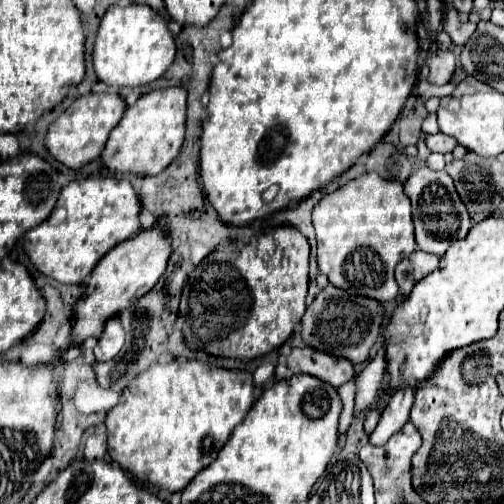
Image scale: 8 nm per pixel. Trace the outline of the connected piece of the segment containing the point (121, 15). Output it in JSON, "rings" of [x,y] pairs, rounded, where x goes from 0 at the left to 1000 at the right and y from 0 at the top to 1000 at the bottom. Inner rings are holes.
{"rings":[[[258,6],[254,14],[222,10],[202,42],[183,97],[183,125],[194,161],[214,173],[270,173],[294,169],[325,149],[349,109],[345,77],[329,42],[294,10]]]}

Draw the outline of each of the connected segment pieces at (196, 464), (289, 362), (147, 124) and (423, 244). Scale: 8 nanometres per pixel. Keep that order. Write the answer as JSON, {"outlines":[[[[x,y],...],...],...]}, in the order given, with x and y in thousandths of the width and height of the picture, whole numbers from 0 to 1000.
{"outlines":[[[[397,716],[310,720],[278,740],[266,760],[242,776],[234,804],[214,815],[206,835],[214,863],[214,903],[270,954],[298,958],[337,978],[361,974],[393,935],[401,935],[429,911],[429,899],[452,875],[464,847],[488,827],[504,800],[500,776],[504,768],[496,740],[480,744],[452,732],[417,732]]],[[[575,688],[556,700],[544,752],[571,752],[587,740],[607,740],[619,748],[631,748],[635,756],[647,756],[663,772],[683,764],[702,748],[702,728],[690,712],[663,708],[639,696],[623,696],[615,688]]],[[[361,173],[298,181],[246,220],[238,244],[222,256],[206,288],[206,300],[198,308],[202,323],[222,343],[313,347],[353,308],[365,280],[365,260],[369,260],[369,181]]],[[[845,327],[829,331],[806,359],[802,379],[817,403],[817,431],[821,431],[821,450],[825,450],[825,486],[837,498],[861,502],[861,506],[881,506],[885,494],[909,478],[921,474],[925,462],[937,450],[933,427],[913,399],[897,351],[885,339],[857,339]]]]}

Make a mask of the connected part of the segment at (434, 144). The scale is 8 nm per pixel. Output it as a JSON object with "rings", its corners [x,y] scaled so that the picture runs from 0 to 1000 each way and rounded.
{"rings":[[[865,264],[865,268],[845,272],[845,288],[861,304],[897,304],[897,296],[905,292],[905,276],[889,272],[881,264]]]}

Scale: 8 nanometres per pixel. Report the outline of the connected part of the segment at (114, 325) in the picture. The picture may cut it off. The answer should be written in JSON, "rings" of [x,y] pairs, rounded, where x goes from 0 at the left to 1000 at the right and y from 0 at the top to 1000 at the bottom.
{"rings":[[[218,633],[214,645],[206,649],[206,661],[198,665],[198,673],[187,688],[190,716],[218,716],[222,708],[234,704],[242,685],[246,685],[246,653],[234,633]]]}

